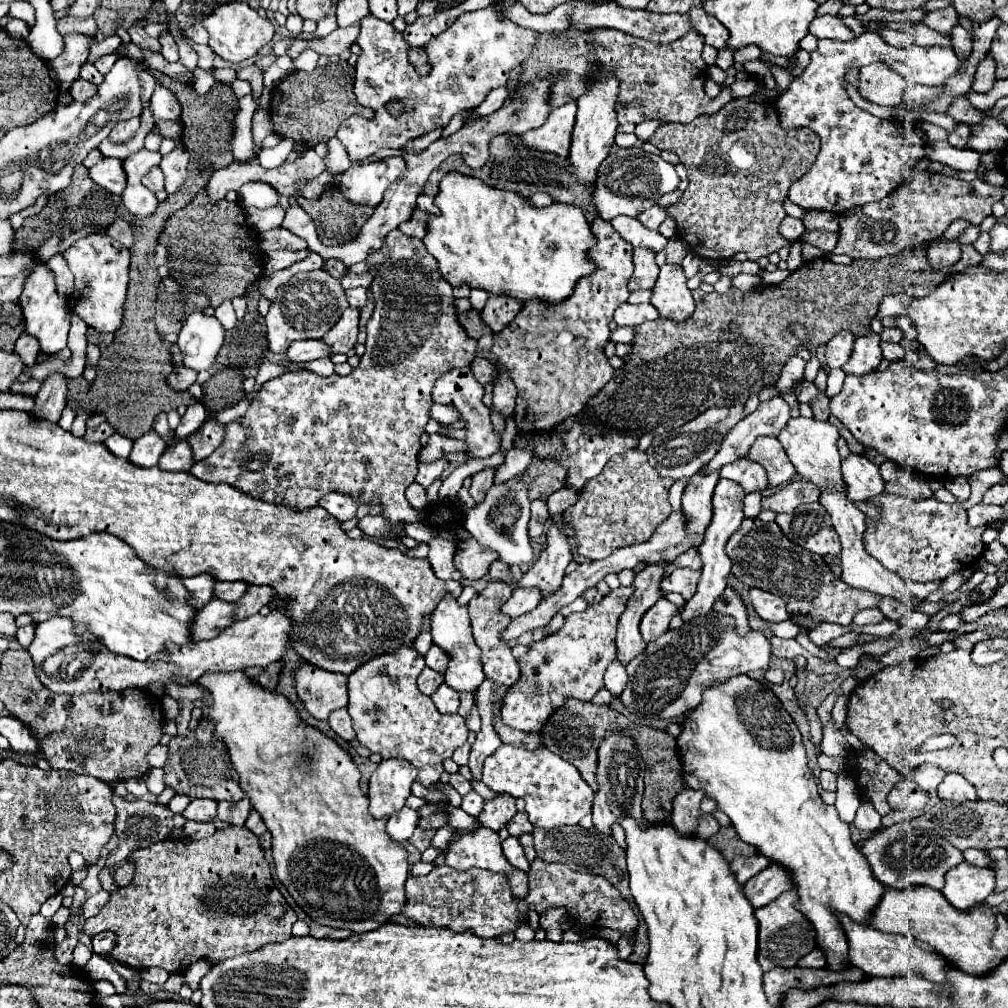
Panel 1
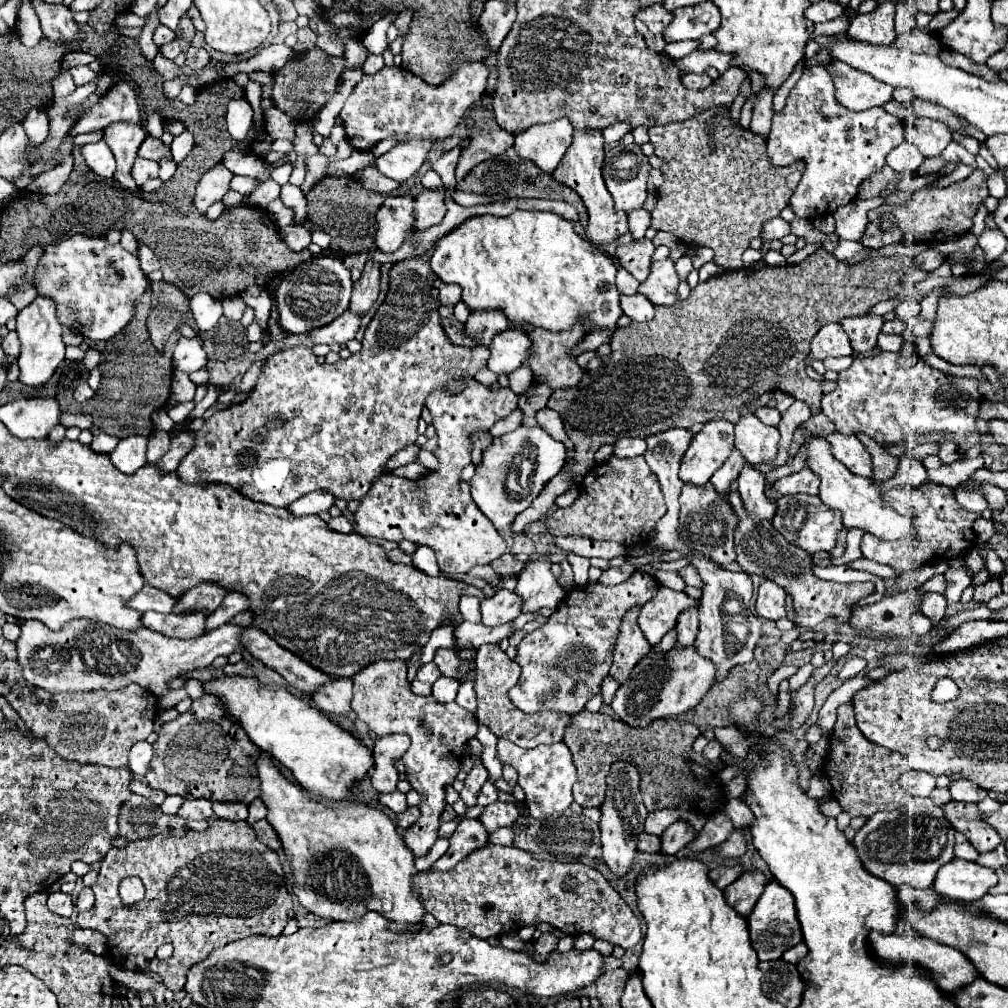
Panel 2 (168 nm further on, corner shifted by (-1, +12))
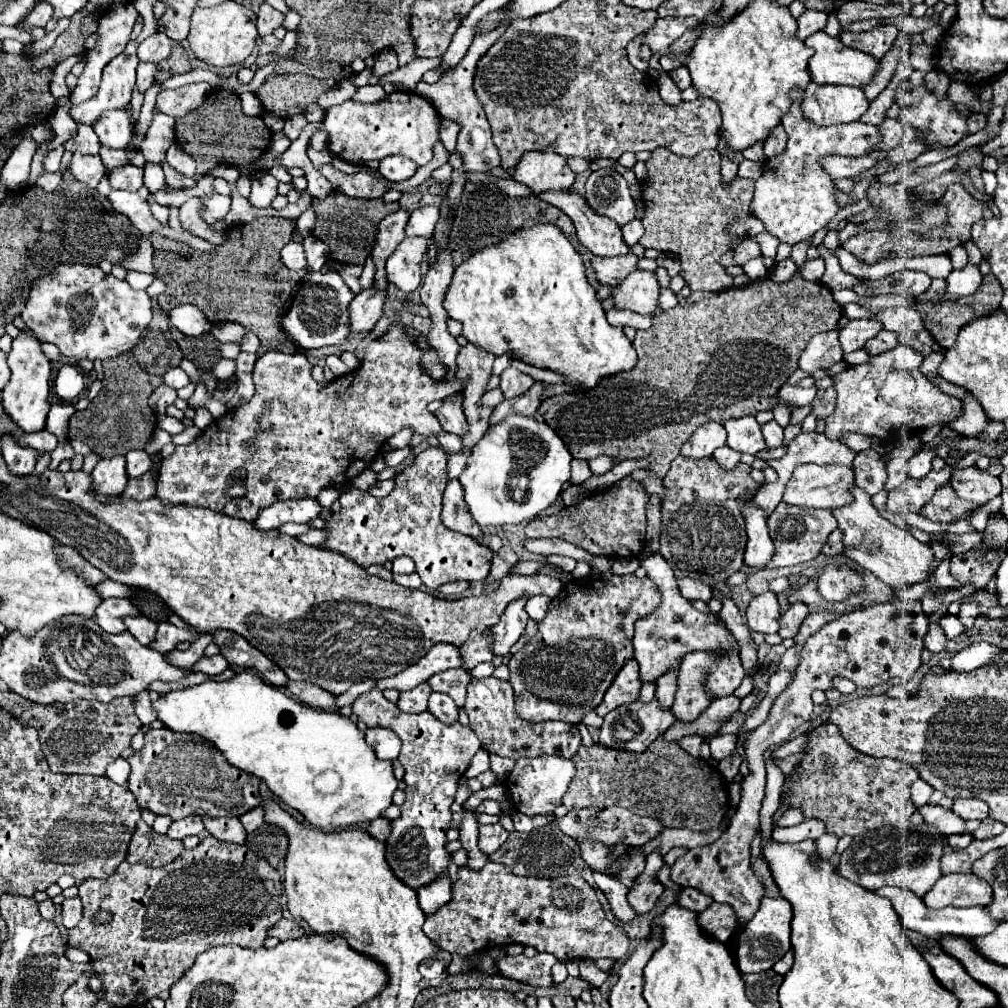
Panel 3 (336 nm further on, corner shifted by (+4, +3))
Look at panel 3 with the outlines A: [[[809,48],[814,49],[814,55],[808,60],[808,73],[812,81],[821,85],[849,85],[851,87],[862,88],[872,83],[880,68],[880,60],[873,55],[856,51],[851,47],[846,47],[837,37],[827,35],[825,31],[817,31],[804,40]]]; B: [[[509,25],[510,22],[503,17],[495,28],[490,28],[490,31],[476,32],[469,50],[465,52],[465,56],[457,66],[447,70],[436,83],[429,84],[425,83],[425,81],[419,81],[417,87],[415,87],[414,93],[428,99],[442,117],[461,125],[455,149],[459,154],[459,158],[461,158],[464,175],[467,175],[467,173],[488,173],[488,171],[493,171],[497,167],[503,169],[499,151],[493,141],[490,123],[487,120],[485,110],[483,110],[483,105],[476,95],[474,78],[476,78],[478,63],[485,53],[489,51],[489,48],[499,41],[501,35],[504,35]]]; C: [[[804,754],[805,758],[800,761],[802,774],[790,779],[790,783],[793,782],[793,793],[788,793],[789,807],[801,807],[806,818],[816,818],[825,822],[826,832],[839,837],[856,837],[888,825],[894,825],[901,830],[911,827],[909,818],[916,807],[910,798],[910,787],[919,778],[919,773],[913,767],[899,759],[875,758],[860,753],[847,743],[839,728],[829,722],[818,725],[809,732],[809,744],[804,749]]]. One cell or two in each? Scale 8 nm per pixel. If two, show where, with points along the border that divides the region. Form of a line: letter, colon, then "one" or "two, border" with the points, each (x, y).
A: one
B: one
C: one

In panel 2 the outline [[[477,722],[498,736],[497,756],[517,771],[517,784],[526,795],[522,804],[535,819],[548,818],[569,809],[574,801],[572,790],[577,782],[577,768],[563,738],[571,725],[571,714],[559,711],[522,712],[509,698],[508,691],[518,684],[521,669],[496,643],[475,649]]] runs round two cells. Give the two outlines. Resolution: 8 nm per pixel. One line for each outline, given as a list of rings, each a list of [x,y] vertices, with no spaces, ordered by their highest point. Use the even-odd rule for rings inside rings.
[[[496,643],[484,644],[475,649],[477,722],[487,726],[499,739],[510,740],[521,748],[531,749],[541,745],[563,741],[566,729],[571,725],[571,714],[559,711],[522,712],[509,698],[508,691],[518,684],[521,669]]]
[[[499,739],[497,744],[499,760],[517,771],[517,784],[526,795],[522,804],[525,805],[532,818],[548,818],[569,809],[570,803],[574,801],[572,790],[577,782],[577,768],[564,741],[531,749],[521,748],[505,739]]]

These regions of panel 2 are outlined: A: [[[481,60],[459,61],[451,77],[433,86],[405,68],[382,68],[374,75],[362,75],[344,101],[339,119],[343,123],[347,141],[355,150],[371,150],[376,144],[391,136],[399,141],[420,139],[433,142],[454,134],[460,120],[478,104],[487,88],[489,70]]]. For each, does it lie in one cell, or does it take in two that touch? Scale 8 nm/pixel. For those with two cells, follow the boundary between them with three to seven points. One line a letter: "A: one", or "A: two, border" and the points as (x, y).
A: one

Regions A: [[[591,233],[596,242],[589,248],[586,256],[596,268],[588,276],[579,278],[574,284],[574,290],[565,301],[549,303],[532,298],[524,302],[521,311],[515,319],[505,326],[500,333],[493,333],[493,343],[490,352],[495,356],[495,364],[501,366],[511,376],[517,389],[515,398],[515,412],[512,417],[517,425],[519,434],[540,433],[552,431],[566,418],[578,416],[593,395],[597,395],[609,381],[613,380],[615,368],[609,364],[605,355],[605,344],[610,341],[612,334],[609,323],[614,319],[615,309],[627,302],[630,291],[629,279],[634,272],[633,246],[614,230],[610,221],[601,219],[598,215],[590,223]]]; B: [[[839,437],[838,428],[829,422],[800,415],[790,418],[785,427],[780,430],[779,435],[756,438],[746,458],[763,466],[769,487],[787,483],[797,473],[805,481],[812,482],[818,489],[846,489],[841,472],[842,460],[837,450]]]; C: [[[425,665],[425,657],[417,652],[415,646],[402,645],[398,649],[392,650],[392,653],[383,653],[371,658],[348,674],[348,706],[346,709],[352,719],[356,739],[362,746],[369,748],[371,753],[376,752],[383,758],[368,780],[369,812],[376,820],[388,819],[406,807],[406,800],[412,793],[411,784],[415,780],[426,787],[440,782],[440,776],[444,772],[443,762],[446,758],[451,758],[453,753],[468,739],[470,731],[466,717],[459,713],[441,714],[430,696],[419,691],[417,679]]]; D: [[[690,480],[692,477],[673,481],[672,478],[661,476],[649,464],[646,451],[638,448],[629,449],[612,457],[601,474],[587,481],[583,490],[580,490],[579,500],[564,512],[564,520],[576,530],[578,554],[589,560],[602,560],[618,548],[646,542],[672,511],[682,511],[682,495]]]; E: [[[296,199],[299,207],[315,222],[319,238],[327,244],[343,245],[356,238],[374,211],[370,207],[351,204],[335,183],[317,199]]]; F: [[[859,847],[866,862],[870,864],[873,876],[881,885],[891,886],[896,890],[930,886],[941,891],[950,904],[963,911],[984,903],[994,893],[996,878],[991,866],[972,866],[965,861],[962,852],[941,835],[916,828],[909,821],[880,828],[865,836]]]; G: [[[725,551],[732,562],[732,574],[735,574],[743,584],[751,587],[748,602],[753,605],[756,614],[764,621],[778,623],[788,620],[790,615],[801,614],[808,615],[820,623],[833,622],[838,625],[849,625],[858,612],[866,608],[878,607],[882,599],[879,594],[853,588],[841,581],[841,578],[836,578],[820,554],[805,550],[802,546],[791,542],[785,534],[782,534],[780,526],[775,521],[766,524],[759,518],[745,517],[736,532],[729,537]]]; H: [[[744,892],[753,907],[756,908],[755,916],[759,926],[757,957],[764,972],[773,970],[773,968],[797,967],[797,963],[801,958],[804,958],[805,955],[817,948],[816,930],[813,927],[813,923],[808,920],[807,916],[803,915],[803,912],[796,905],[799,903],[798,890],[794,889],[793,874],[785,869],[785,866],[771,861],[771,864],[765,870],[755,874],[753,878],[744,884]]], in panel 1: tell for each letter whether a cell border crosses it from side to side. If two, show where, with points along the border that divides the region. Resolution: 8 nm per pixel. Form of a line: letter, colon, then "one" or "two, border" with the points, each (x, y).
A: one
B: two, border (777, 436), (777, 440), (796, 472)
C: two, border (382, 760), (390, 757), (405, 759), (416, 770), (416, 779)
D: two, border (674, 481), (668, 489), (667, 495), (667, 501), (672, 510)
E: one
F: two, border (964, 861), (953, 866), (944, 875), (944, 884), (939, 890)
G: two, border (751, 587), (759, 587), (778, 595), (785, 603), (789, 615)
H: two, border (793, 889), (785, 890), (765, 905), (761, 905), (756, 909)

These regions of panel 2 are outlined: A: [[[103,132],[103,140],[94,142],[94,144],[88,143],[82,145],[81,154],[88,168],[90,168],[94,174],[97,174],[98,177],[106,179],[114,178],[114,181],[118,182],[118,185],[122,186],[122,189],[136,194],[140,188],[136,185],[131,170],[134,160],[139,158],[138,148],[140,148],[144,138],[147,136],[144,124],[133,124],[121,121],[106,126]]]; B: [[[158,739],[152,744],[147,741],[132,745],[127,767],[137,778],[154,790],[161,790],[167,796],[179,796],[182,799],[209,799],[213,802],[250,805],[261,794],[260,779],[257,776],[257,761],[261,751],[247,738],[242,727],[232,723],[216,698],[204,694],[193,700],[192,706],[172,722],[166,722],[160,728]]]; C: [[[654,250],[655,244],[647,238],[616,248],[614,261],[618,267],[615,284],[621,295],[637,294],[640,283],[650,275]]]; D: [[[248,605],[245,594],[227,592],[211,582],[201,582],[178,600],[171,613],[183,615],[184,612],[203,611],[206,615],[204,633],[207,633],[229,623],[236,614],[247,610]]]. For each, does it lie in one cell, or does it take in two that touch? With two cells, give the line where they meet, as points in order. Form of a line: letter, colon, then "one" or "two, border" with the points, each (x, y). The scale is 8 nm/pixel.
A: two, border (104, 139), (115, 161), (113, 177)
B: two, border (153, 745), (152, 756), (142, 778)
C: two, border (618, 266), (623, 267), (640, 282)
D: two, border (227, 592), (217, 607), (206, 617)

